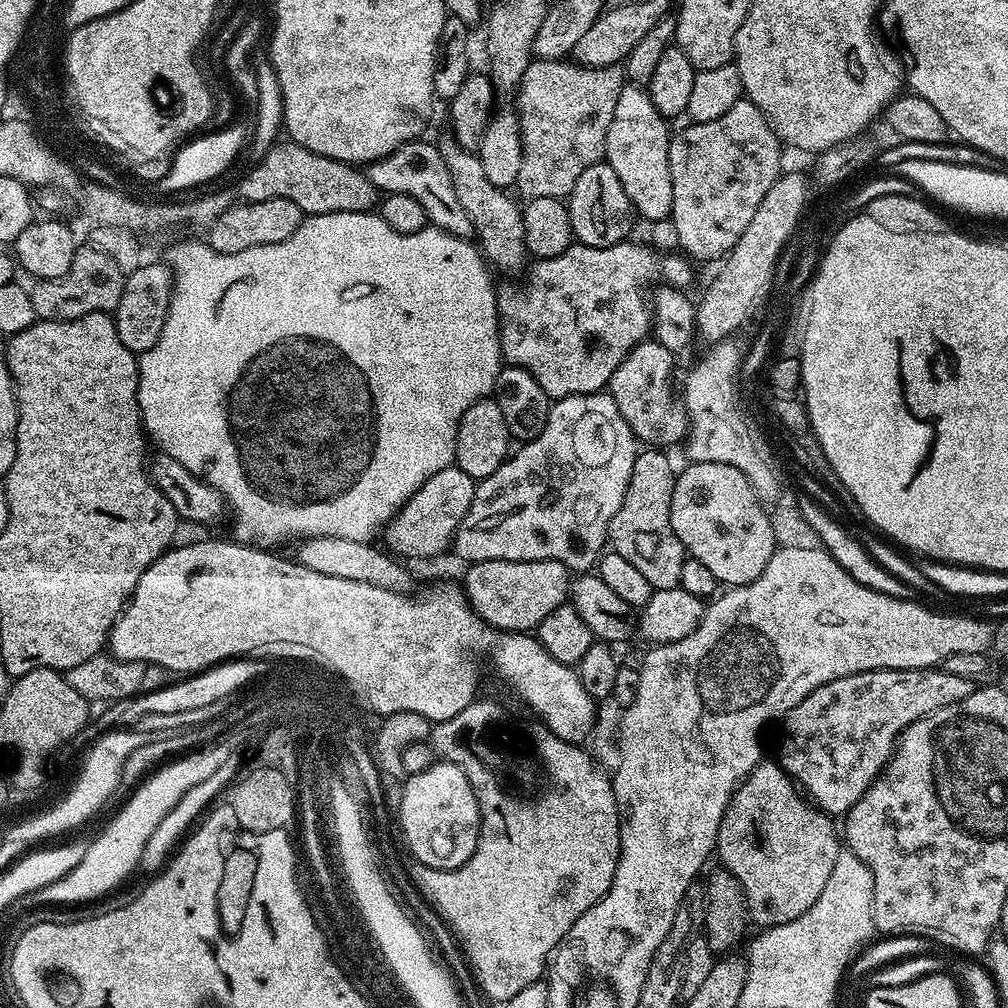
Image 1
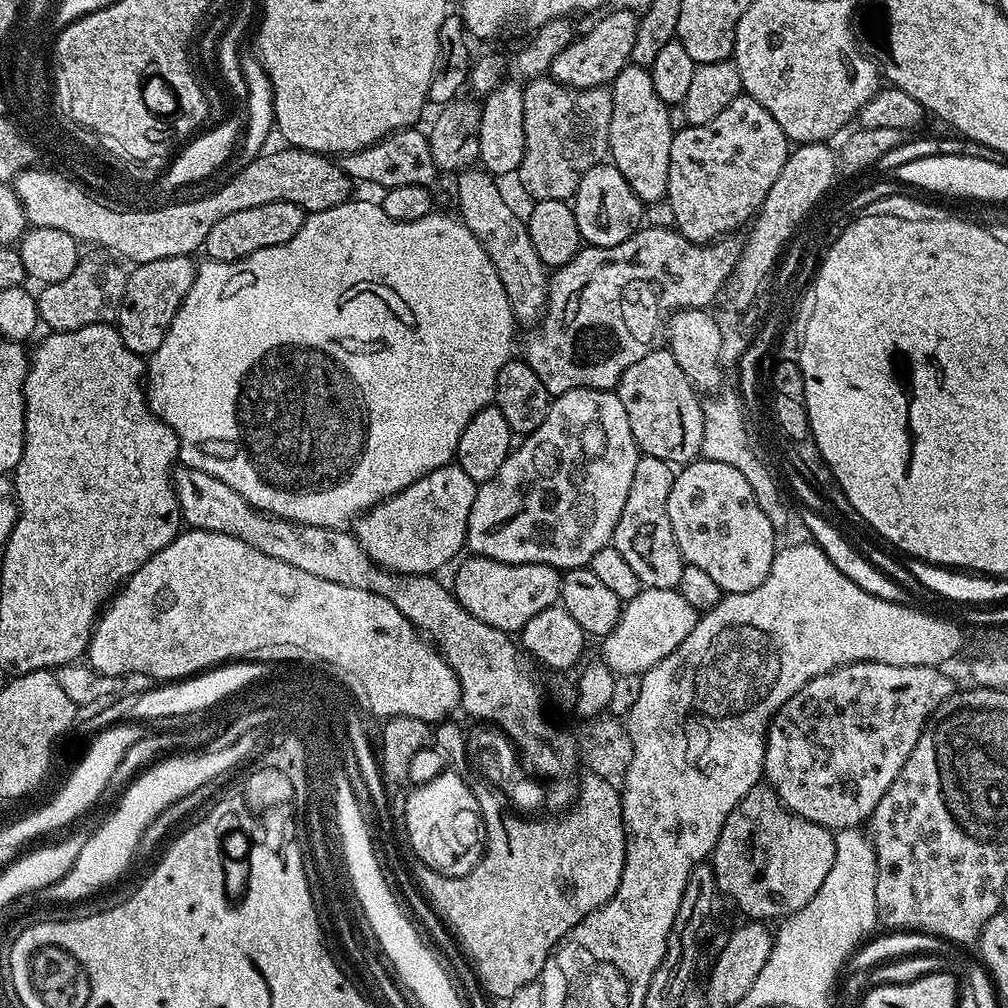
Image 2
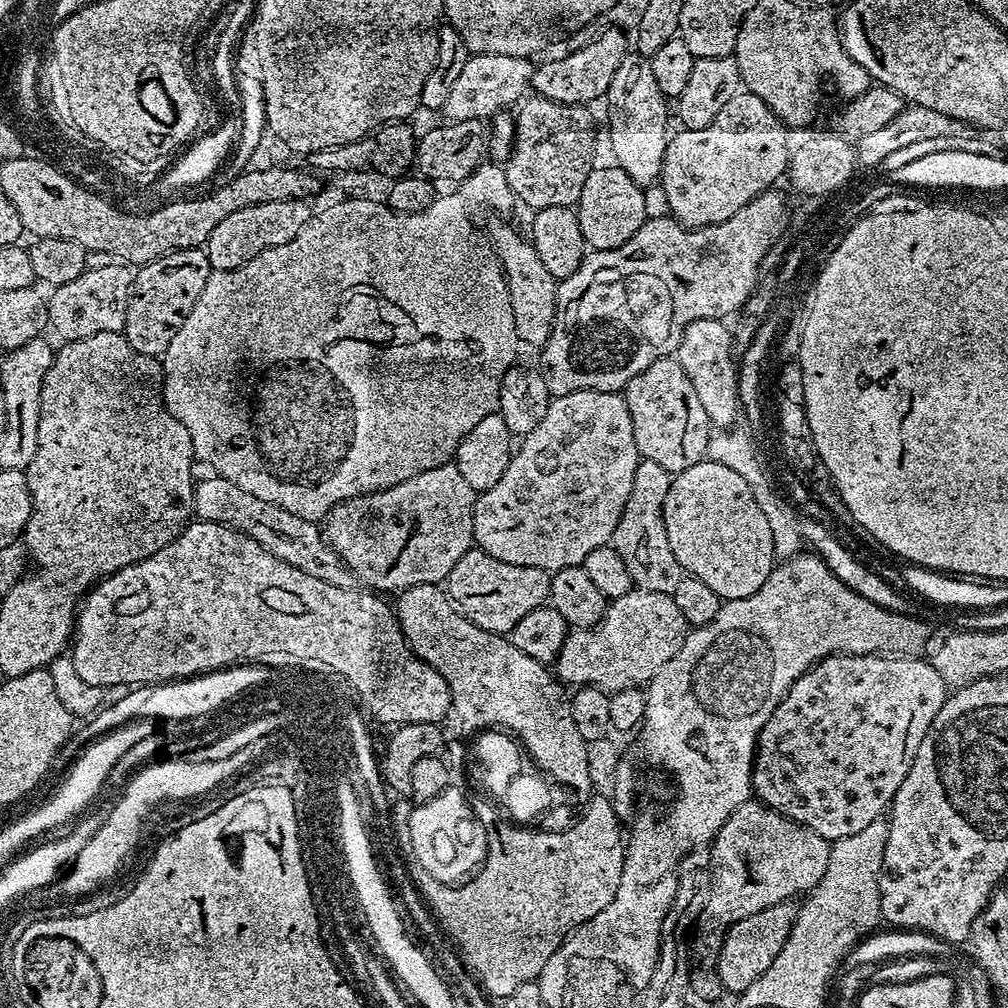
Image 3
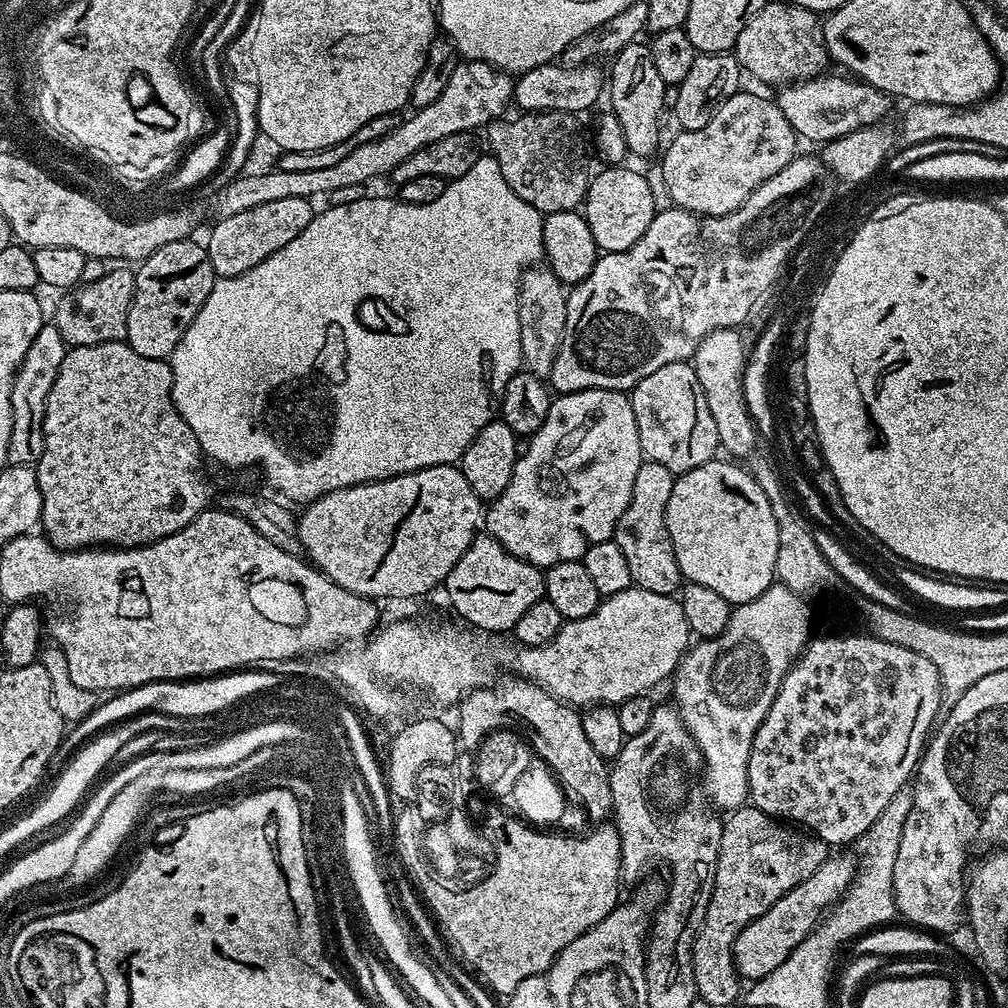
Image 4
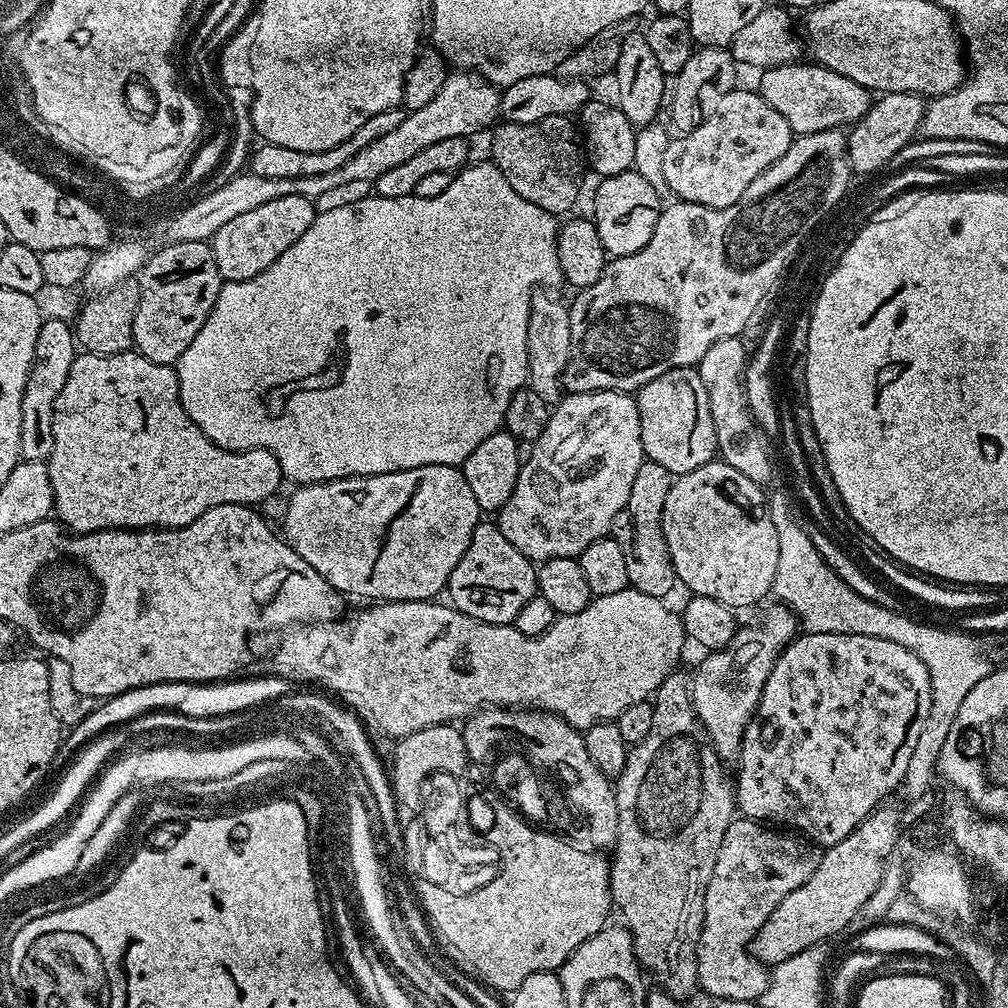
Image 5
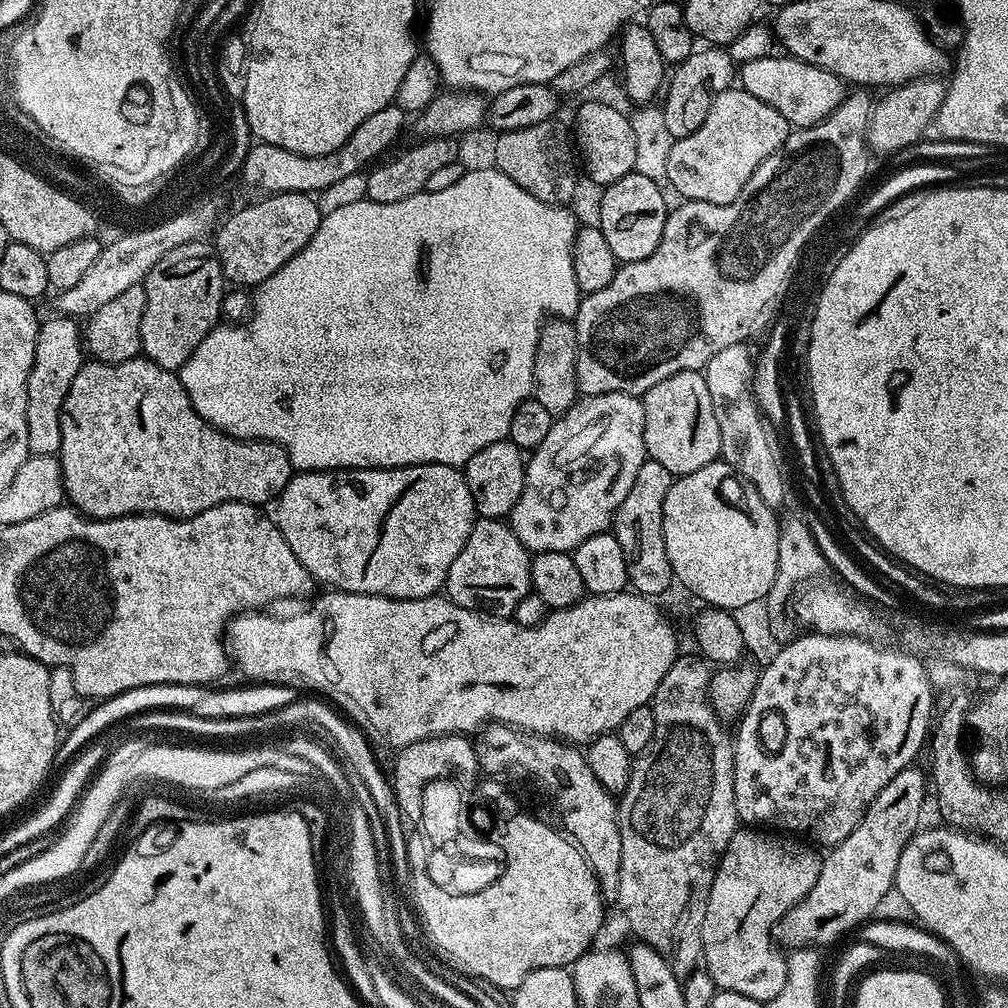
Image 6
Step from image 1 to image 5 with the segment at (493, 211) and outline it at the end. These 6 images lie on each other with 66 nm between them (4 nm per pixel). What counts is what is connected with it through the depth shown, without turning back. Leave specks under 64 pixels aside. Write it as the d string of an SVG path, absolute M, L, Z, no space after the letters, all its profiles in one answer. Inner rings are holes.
M537 290L532 293L530 302L530 318L526 330L526 346L528 347L528 384L549 404L560 403L564 392L564 371L568 360L572 357L572 313L567 303L555 300L551 291Z

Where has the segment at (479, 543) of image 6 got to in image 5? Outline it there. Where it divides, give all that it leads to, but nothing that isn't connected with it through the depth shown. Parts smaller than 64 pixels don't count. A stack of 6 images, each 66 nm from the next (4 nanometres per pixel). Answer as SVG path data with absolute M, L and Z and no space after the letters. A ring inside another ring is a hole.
M481 522L470 538L470 546L466 546L466 554L462 554L458 566L454 566L450 574L446 596L452 607L462 614L470 614L470 618L491 624L512 624L518 610L538 595L536 570L533 561L506 542L499 523Z

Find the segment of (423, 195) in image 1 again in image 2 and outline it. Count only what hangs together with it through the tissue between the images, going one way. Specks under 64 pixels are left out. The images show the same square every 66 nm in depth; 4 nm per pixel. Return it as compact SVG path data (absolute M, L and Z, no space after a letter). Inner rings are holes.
M419 127L404 128L401 132L392 132L376 144L366 146L357 152L345 152L339 157L340 169L353 182L360 180L364 184L377 184L380 190L394 186L410 186L417 184L423 188L432 186L438 177L438 169L434 162L434 154L428 145L427 135L419 132Z

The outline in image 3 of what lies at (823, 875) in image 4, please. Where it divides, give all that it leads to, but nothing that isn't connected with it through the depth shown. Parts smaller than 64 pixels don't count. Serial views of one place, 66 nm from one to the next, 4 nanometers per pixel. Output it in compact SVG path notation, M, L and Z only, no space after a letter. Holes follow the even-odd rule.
M784 900L780 904L766 906L766 910L758 910L758 914L750 914L750 918L742 918L728 928L716 963L716 972L729 993L744 992L754 986L754 982L758 982L766 970L770 970L774 958L782 954L786 938L790 938L797 911L797 905L792 900Z

